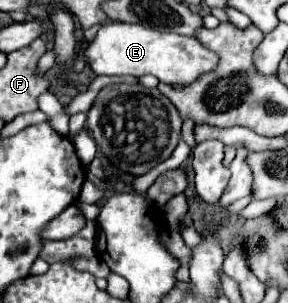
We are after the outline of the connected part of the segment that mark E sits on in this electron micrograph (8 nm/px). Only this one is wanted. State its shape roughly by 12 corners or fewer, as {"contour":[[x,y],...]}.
{"contour":[[102,24],[84,58],[98,76],[188,86],[216,66],[194,36]]}

